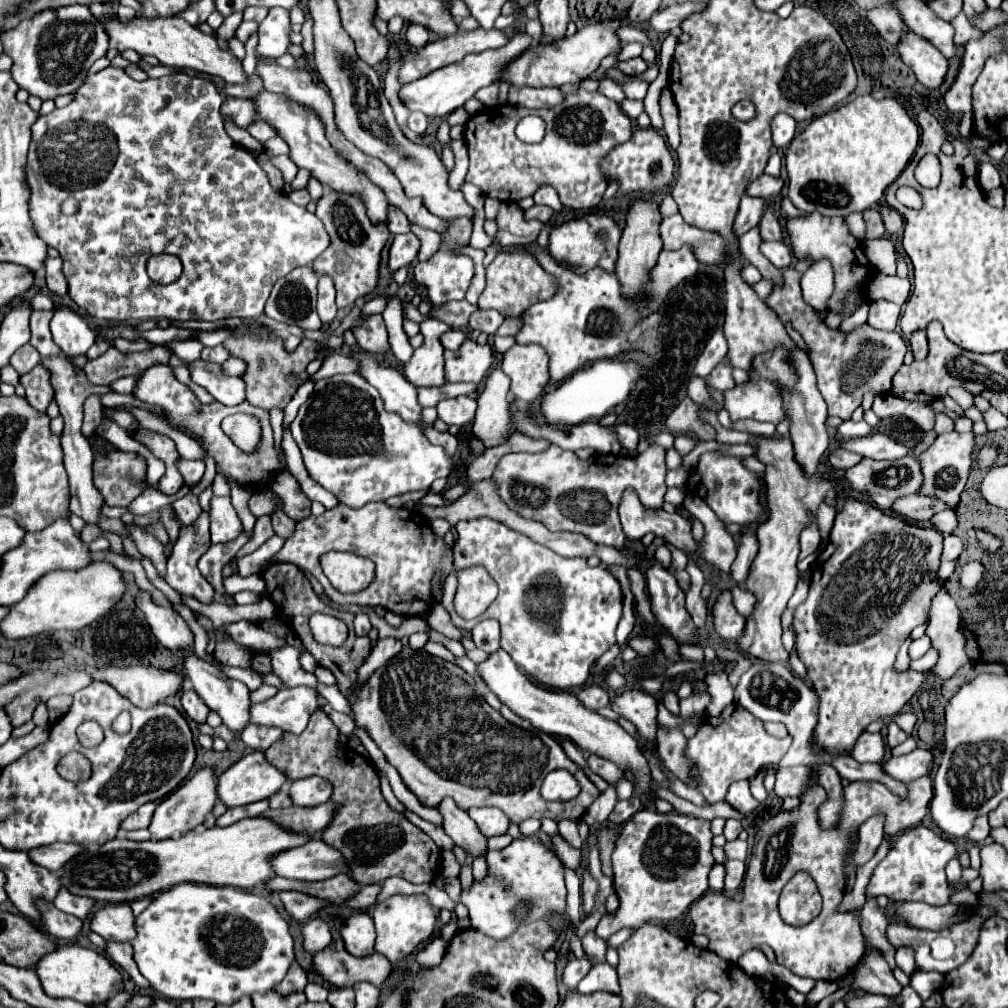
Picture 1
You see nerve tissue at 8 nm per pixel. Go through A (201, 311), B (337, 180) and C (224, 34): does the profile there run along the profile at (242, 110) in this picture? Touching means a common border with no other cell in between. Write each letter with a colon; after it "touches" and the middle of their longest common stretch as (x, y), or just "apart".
A: touches (219, 109)
B: touches (254, 108)
C: apart

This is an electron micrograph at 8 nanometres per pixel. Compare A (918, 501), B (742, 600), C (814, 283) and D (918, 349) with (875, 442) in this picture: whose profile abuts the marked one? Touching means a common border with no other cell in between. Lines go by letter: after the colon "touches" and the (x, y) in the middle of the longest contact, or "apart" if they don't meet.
A: apart
B: apart
C: apart
D: apart

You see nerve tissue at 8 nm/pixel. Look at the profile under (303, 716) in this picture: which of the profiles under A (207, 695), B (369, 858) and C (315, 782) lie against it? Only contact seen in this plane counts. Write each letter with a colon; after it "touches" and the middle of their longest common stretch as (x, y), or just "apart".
A: touches (250, 712)
B: touches (305, 727)
C: apart

